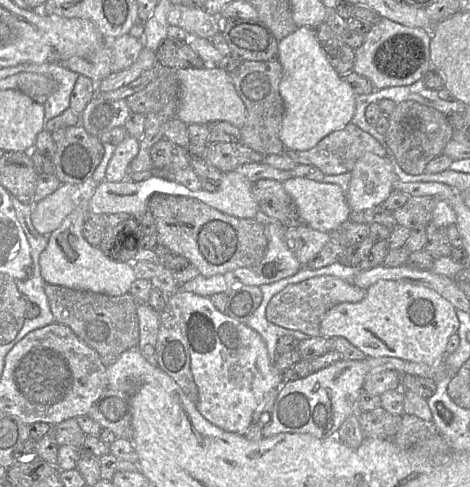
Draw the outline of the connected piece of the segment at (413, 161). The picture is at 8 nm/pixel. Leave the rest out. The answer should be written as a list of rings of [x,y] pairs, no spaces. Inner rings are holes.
[[[403,101],[395,105],[389,116],[389,126],[384,134],[385,142],[394,155],[399,167],[407,174],[425,173],[426,165],[443,153],[452,139],[453,129],[440,111],[416,101]]]

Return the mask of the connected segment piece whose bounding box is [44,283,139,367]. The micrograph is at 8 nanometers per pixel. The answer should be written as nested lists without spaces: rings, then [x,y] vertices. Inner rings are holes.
[[[45,283],[54,322],[68,326],[85,344],[93,348],[102,363],[108,367],[126,350],[139,342],[139,320],[136,312],[137,301],[130,293],[110,296],[91,291],[81,291]]]

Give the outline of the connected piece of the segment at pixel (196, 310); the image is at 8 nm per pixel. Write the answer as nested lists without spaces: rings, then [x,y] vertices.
[[[177,292],[167,296],[169,312],[177,320],[183,336],[188,342],[191,372],[198,388],[196,407],[202,416],[215,426],[238,435],[245,435],[257,407],[265,395],[283,385],[283,372],[271,361],[261,335],[246,323],[239,322],[220,312],[209,297],[192,292]]]

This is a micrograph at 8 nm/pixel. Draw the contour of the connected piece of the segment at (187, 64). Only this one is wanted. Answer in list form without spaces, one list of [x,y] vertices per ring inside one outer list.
[[[167,37],[156,50],[157,61],[171,69],[203,68],[203,59],[187,41]]]

